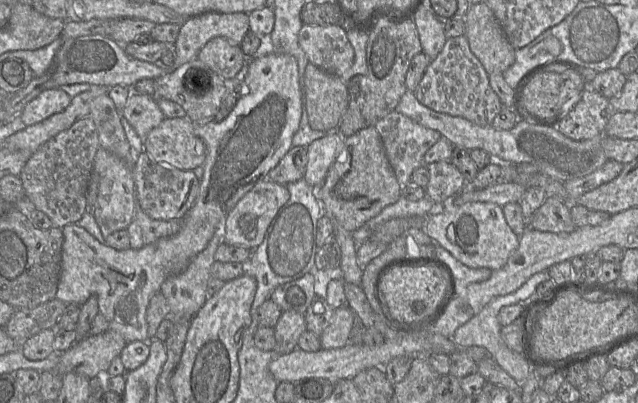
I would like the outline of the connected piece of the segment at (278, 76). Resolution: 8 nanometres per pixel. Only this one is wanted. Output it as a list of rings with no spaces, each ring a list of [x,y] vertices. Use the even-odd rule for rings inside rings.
[[[262,51],[257,56],[248,59],[246,68],[242,74],[242,80],[246,83],[248,92],[239,98],[237,104],[225,119],[223,119],[222,121],[207,120],[201,123],[195,123],[196,134],[205,143],[207,148],[207,156],[203,165],[204,174],[203,178],[200,181],[200,188],[197,199],[192,208],[182,219],[182,227],[177,234],[171,237],[161,238],[155,243],[145,245],[141,249],[129,248],[127,250],[116,250],[108,246],[105,242],[99,242],[98,240],[96,240],[89,232],[87,232],[84,228],[78,226],[77,224],[67,224],[61,229],[63,234],[62,261],[56,298],[64,302],[65,304],[76,304],[81,306],[91,296],[96,296],[98,300],[99,312],[108,321],[109,330],[120,334],[127,343],[131,343],[134,341],[149,342],[150,337],[148,335],[146,312],[151,297],[161,290],[162,284],[168,277],[182,273],[188,267],[190,262],[207,247],[209,241],[215,235],[218,228],[221,227],[221,224],[223,224],[229,212],[236,206],[240,199],[246,193],[248,193],[257,182],[268,179],[268,173],[270,172],[270,170],[280,162],[280,160],[292,147],[292,139],[299,128],[302,114],[299,69],[296,58],[289,54],[276,54],[273,52]]]

